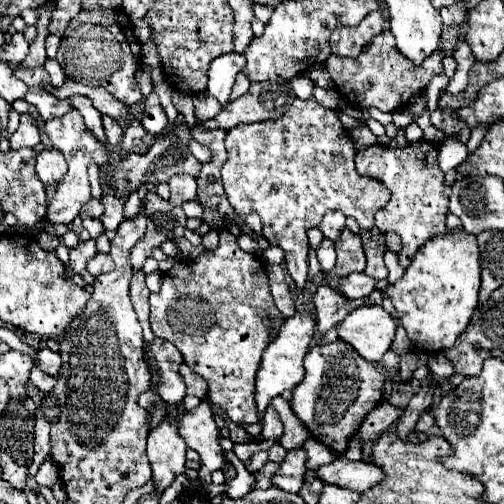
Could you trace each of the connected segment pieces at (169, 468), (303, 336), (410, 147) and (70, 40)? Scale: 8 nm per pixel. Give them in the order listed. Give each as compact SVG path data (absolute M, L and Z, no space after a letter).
M163 421L149 433L147 457L153 471L153 493L161 495L177 475L184 473L190 480L198 479L198 472L185 466L187 445L179 437L173 421Z
M295 313L293 317L285 319L275 343L267 345L267 349L261 357L261 367L255 377L255 403L257 403L259 417L267 409L267 405L271 403L273 397L281 395L285 389L297 387L303 381L303 377L305 377L303 357L309 351L313 333L315 333L315 319L311 317L311 313Z
M419 139L415 143L407 143L405 147L385 147L385 145L371 145L363 151L357 151L355 155L355 165L361 175L375 177L383 181L389 191L391 191L391 201L381 209L375 217L375 225L381 231L395 231L401 241L403 249L399 253L399 263L401 267L407 267L415 253L433 237L447 233L445 217L447 217L447 205L449 205L449 195L451 187L445 185L443 173L437 163L439 149L437 145Z
M93 9L81 11L77 17L73 17L61 37L57 61L69 79L101 85L127 107L143 99L135 81L135 71L141 61L141 43L137 41L131 21L123 11Z

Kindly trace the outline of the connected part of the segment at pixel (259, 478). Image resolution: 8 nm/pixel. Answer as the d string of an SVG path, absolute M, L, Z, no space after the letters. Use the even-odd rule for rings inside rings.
M265 465L261 469L261 473L255 473L255 483L253 489L269 489L271 487L271 477L275 475L275 471L271 471L269 465Z

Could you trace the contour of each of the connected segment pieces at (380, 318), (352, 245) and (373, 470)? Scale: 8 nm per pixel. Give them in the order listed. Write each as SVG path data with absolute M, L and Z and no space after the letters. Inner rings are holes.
M379 305L359 307L359 309L351 311L337 325L337 333L339 333L339 339L345 341L347 345L351 345L363 359L367 359L367 361L379 361L383 357L383 353L393 343L393 337L395 337L395 319L383 307L379 307Z
M343 227L335 241L335 251L337 251L337 263L327 273L327 283L331 289L339 291L337 279L347 277L353 271L359 271L359 273L365 271L365 255L361 247L361 237L351 233L347 227Z
M337 457L333 463L317 467L315 475L329 485L353 489L359 493L371 489L383 479L383 471L377 465L365 461L349 461L347 457Z

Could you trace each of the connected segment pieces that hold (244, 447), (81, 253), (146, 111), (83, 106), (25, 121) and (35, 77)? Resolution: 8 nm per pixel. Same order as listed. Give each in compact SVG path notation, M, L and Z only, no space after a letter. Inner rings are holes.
M271 439L250 444L234 444L233 452L243 463L248 463L255 452L268 450L274 443L275 440Z
M89 239L89 241L85 241L85 243L79 243L75 249L71 249L71 257L69 257L69 261L65 263L63 275L65 275L67 279L71 279L73 275L79 275L79 273L85 269L87 261L89 261L91 257L95 257L95 253L97 253L97 247L95 247L95 241L93 241L93 239Z
M153 91L147 99L145 99L145 107L143 107L143 119L141 125L145 127L147 133L159 137L167 131L167 115L163 111L163 107L159 105L159 97Z
M73 97L71 99L71 105L83 115L83 121L85 121L85 127L99 139L107 145L107 137L103 133L103 125L101 125L101 113L91 105L91 101L87 101L87 97Z
M21 115L19 129L11 135L11 149L21 149L21 147L35 147L39 143L39 129L35 119L29 115Z
M43 67L37 69L15 69L13 71L17 79L25 81L29 87L41 87L41 85L51 85L51 79Z

